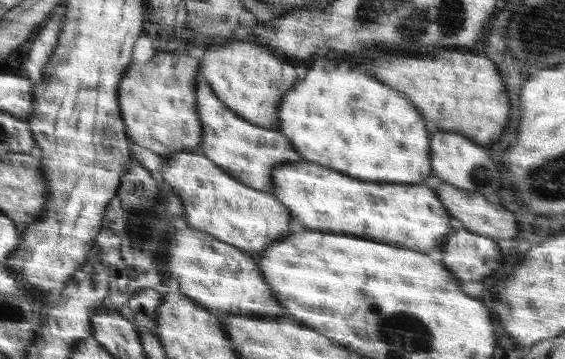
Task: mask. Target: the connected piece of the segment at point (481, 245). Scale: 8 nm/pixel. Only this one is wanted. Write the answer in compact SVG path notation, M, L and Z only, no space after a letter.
M458 225L456 236L438 248L444 264L462 280L483 282L502 262L497 242Z

